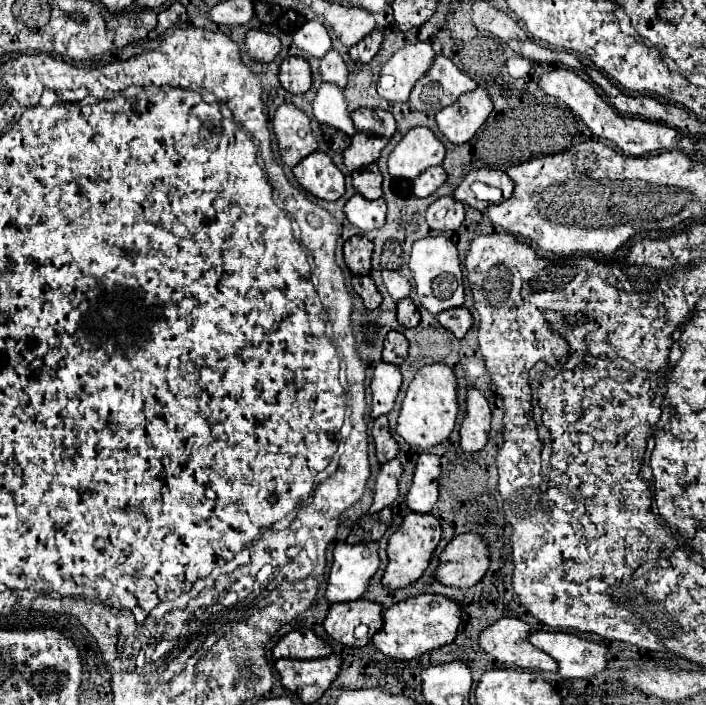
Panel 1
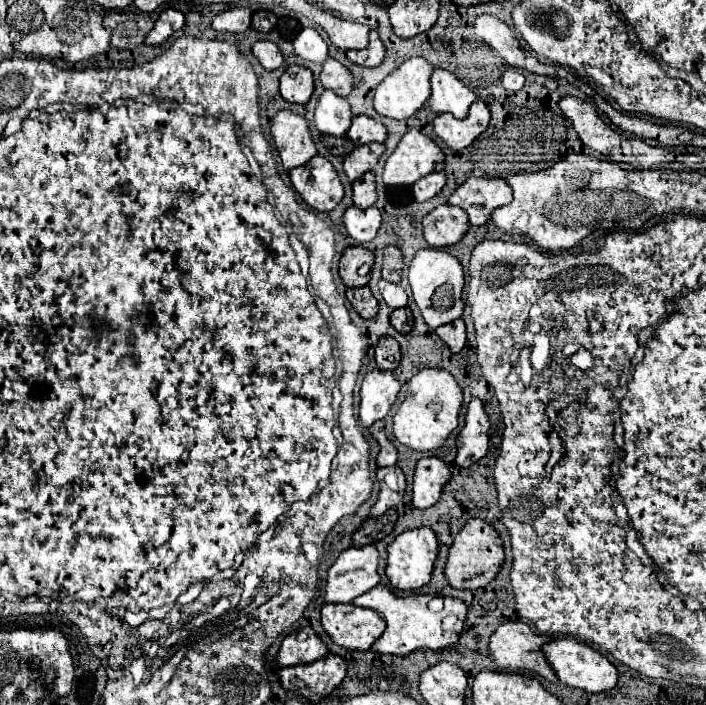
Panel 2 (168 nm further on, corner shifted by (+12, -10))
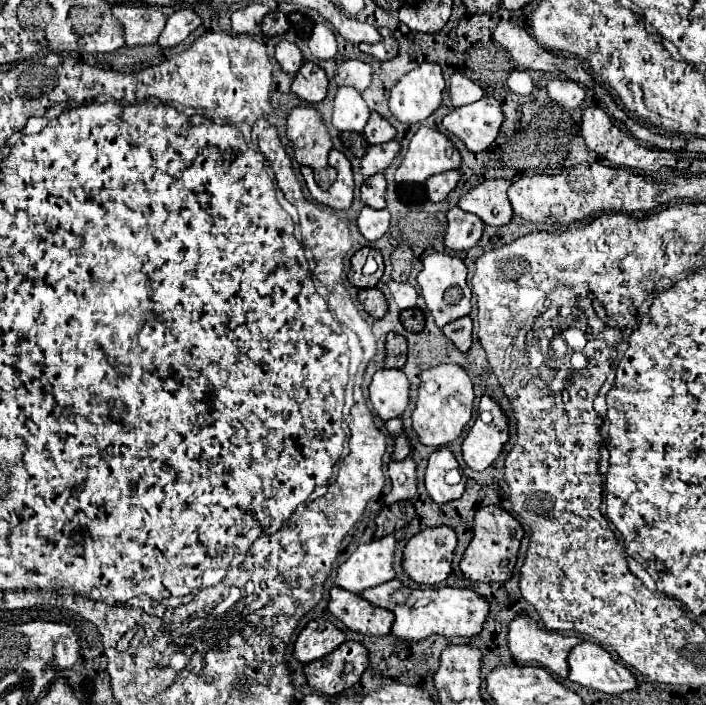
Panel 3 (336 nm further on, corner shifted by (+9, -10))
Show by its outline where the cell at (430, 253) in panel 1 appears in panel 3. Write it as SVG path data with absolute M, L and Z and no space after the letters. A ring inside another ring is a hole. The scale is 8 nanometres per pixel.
M433 252L423 260L423 270L417 276L421 294L425 298L427 308L431 310L435 324L441 328L461 316L467 316L471 310L471 290L467 286L467 266L461 258L451 254Z

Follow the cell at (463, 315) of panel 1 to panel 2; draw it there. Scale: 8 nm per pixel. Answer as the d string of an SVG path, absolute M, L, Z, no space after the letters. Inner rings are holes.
M458 318L450 324L444 324L444 326L438 326L436 334L450 346L450 350L456 354L464 348L464 342L466 342L466 326L464 326L464 320Z

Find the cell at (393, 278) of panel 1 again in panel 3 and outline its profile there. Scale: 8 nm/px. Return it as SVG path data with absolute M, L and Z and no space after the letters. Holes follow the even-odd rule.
M389 282L387 284L389 290L391 290L391 296L393 300L397 302L397 306L401 310L407 310L407 308L413 308L415 306L415 300L417 300L417 292L411 284L399 284L399 282Z

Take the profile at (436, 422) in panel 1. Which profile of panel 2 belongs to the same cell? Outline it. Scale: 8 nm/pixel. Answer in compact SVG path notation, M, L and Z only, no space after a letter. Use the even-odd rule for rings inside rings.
M430 368L426 370L426 374L416 374L412 376L412 392L406 392L406 400L394 414L394 436L398 438L398 442L406 444L412 450L436 450L458 428L458 414L462 402L462 388L450 372Z

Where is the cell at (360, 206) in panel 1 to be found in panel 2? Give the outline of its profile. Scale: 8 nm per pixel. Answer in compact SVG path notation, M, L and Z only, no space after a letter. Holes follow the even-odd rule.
M350 206L344 214L344 224L346 224L348 234L354 240L368 242L368 240L374 240L376 232L382 224L382 216L376 206L370 206L366 210L362 210L358 206Z

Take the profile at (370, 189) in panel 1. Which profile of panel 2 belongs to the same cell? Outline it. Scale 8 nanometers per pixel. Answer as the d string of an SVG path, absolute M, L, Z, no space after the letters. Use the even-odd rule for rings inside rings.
M368 172L354 180L354 204L358 208L370 208L376 202L376 182L374 182L374 172Z

